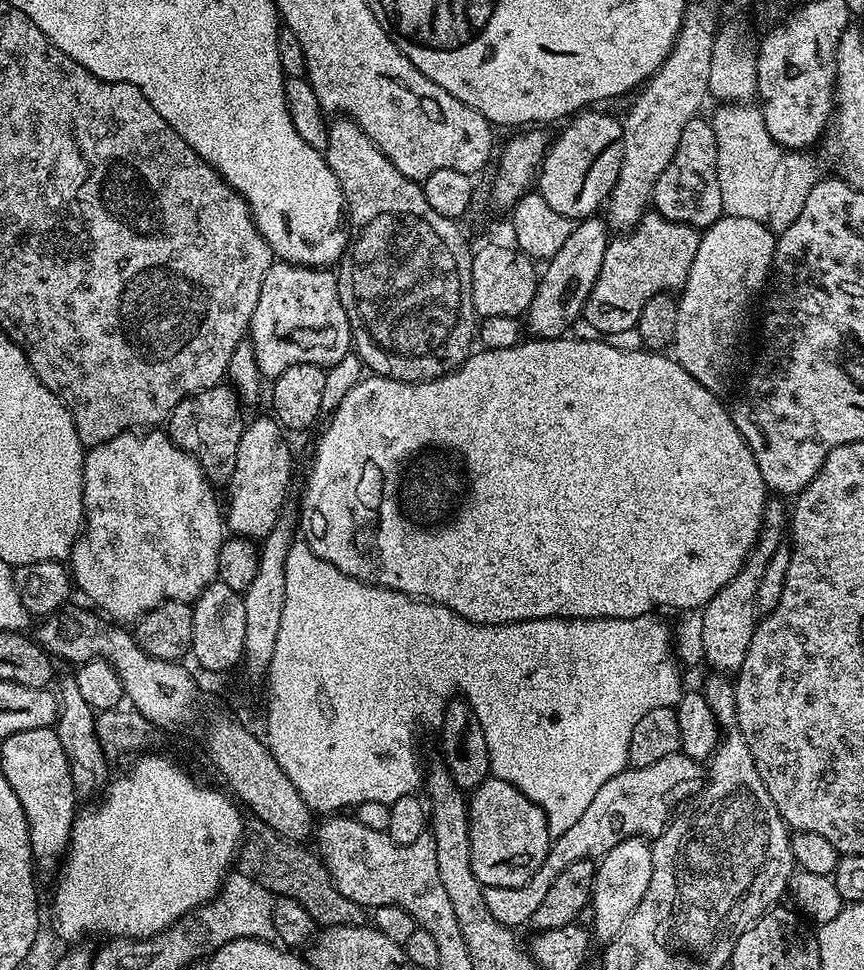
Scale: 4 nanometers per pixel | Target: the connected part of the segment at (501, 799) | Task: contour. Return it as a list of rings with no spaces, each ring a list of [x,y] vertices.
[[[494,775],[471,789],[467,797],[470,826],[470,866],[485,888],[522,886],[542,866],[548,853],[550,833],[546,814],[522,790]]]

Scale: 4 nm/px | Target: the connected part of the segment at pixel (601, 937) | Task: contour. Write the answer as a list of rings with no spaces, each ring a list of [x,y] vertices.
[[[632,837],[619,843],[601,857],[592,886],[590,913],[592,912],[592,936],[600,946],[608,945],[622,932],[622,927],[634,914],[635,907],[642,902],[653,873],[651,845],[641,837]]]

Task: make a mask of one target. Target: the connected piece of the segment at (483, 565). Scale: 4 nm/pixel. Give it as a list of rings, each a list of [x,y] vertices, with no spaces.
[[[535,338],[525,339],[504,349],[484,348],[475,354],[469,355],[468,359],[444,376],[437,380],[423,380],[413,384],[403,384],[394,378],[385,376],[369,375],[359,380],[338,402],[338,406],[327,417],[328,425],[316,444],[316,453],[312,456],[312,465],[308,468],[308,485],[304,488],[304,497],[298,503],[298,528],[302,538],[327,564],[338,566],[342,574],[353,576],[356,580],[364,580],[367,584],[378,584],[381,588],[389,588],[395,592],[401,592],[407,596],[414,596],[422,600],[431,600],[433,604],[446,606],[452,612],[460,615],[461,620],[469,620],[471,624],[512,624],[516,620],[601,620],[602,618],[638,618],[655,613],[655,608],[684,608],[680,610],[700,610],[705,604],[738,574],[738,570],[744,564],[749,550],[760,533],[762,514],[766,503],[766,489],[762,470],[758,470],[758,462],[754,462],[754,454],[738,434],[738,426],[734,426],[732,414],[727,403],[719,400],[717,393],[711,388],[702,386],[698,378],[694,378],[678,361],[671,355],[641,350],[639,352],[623,352],[614,346],[600,341],[578,341],[571,338],[559,340],[538,340]]]

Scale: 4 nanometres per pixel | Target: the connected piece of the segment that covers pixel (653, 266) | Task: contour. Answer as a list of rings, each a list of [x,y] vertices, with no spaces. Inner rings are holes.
[[[655,210],[645,212],[631,232],[609,239],[598,282],[594,282],[594,290],[584,303],[582,316],[602,333],[635,328],[642,306],[654,294],[683,289],[690,266],[694,266],[699,241],[700,232],[690,225],[674,222]]]

